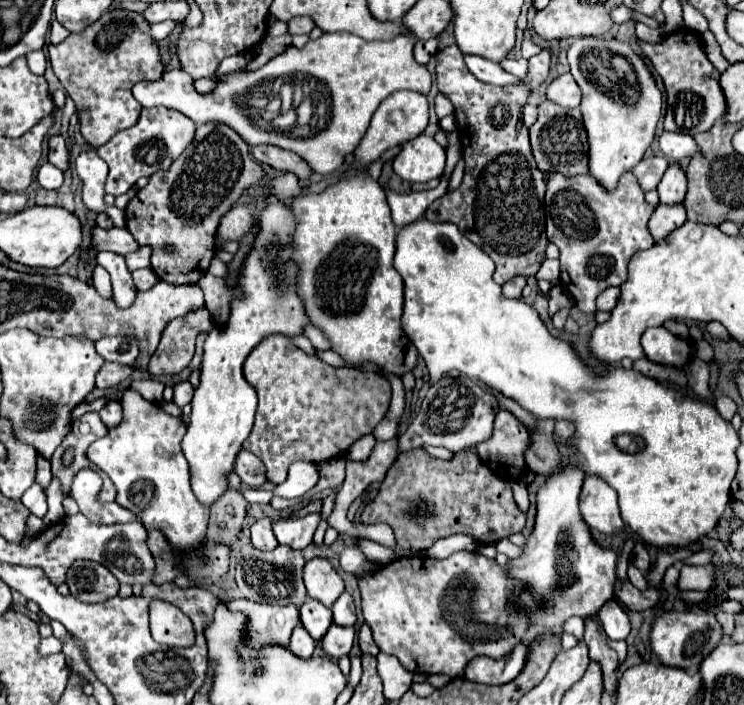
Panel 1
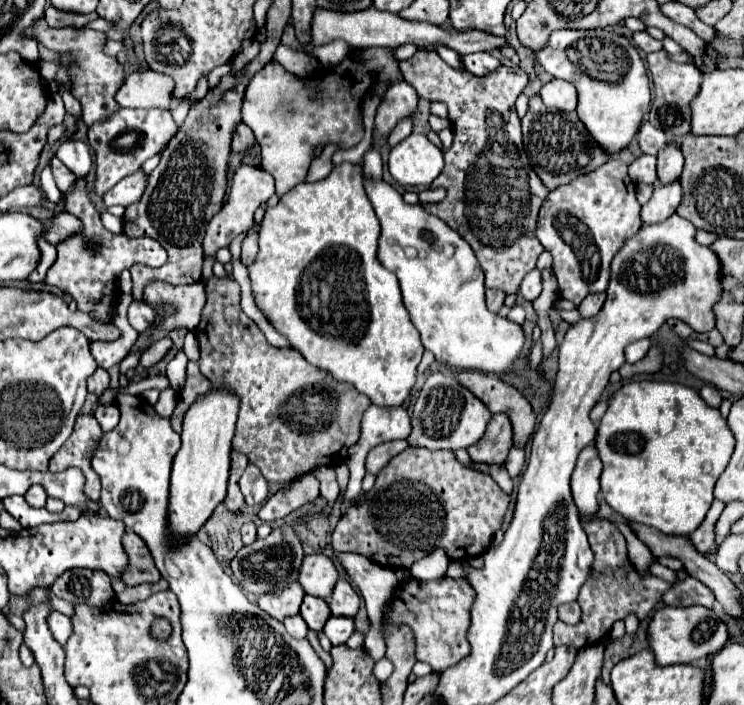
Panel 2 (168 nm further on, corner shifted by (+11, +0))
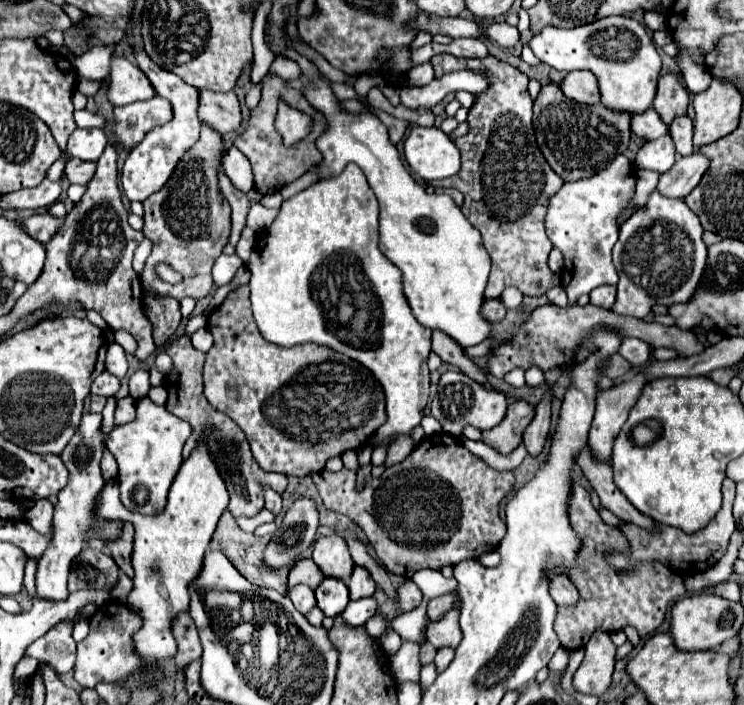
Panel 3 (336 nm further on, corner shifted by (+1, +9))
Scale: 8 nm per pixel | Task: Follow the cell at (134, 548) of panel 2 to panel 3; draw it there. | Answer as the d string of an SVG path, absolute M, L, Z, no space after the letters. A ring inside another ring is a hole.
M124 523L122 535L118 535L116 541L108 543L108 549L110 549L112 559L116 561L116 565L118 565L128 577L134 577L134 569L132 569L132 565L130 565L132 539L134 539L134 527L132 527L132 523Z

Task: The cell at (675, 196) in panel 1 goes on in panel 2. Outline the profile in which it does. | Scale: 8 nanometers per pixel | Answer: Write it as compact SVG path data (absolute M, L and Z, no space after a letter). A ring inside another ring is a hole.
M672 142L658 154L658 182L662 186L666 186L668 182L676 182L682 174L682 166L684 166L682 152L680 152L678 144Z

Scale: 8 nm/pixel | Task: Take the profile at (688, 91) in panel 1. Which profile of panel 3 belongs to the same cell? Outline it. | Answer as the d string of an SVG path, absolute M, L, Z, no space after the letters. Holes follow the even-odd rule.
M668 73L658 79L658 93L654 99L654 109L658 111L662 121L666 121L666 125L670 125L674 117L684 115L688 103L690 103L690 97L686 89L680 85L676 75Z

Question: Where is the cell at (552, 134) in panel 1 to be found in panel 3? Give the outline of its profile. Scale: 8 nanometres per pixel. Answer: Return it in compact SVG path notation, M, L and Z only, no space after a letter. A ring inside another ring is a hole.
M548 83L534 101L534 131L550 167L564 181L576 181L592 177L596 169L606 169L614 157L626 151L630 141L630 115L614 113L612 109L604 109L604 105L576 103L558 85Z

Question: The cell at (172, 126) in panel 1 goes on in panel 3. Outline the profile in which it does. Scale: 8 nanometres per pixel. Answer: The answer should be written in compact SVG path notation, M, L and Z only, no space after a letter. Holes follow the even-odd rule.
M152 97L134 105L116 107L114 119L116 139L124 149L132 149L134 145L138 145L138 141L144 139L144 133L172 119L172 105L162 97Z

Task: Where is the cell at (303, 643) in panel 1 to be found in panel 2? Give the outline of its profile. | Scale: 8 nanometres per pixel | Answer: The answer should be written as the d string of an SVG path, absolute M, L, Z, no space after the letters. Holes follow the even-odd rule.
M300 614L286 618L286 620L284 620L284 626L286 626L288 634L290 634L292 638L296 638L296 640L306 638L306 634L308 634L308 626L306 626L306 622L302 620Z

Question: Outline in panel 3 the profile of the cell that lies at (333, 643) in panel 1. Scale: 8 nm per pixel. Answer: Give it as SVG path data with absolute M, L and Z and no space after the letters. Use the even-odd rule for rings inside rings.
M364 597L364 599L358 599L358 601L350 601L348 607L342 611L342 617L350 625L358 627L358 625L364 625L376 613L376 609L378 609L376 599L374 597Z

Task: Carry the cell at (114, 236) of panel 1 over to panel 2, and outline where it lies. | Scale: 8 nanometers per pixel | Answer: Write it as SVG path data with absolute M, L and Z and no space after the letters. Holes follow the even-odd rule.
M62 212L54 218L54 222L48 226L44 238L50 242L50 244L58 244L58 242L64 242L68 240L70 236L74 234L80 234L82 230L82 222L80 218L76 218L74 214L68 214L68 212Z

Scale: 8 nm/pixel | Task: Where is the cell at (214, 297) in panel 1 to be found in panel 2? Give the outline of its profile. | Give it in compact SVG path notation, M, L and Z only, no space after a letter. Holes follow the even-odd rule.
M212 276L206 282L206 296L208 300L202 310L202 320L194 330L200 342L200 370L212 382L212 388L226 384L240 396L240 414L236 422L236 436L232 440L232 448L240 454L246 454L248 460L260 468L262 476L268 482L286 482L292 476L308 472L320 464L338 466L340 462L346 462L348 450L360 438L360 414L372 404L370 398L364 394L360 396L360 392L356 392L356 388L352 388L350 384L334 382L334 378L326 370L308 364L298 350L272 346L260 332L256 322L242 312L240 286L238 282L234 282L234 278Z

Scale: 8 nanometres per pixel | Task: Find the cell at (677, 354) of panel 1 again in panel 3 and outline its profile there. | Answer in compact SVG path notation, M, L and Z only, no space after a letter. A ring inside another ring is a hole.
M622 339L622 345L620 345L618 353L626 361L630 361L630 365L636 369L636 367L642 367L648 361L650 347L640 339Z

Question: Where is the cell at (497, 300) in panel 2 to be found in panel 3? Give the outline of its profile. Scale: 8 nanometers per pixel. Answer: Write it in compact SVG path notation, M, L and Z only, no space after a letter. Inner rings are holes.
M492 299L492 301L486 301L482 305L482 315L486 317L486 321L490 321L492 325L502 321L504 315L506 315L506 307L500 303L500 299Z

